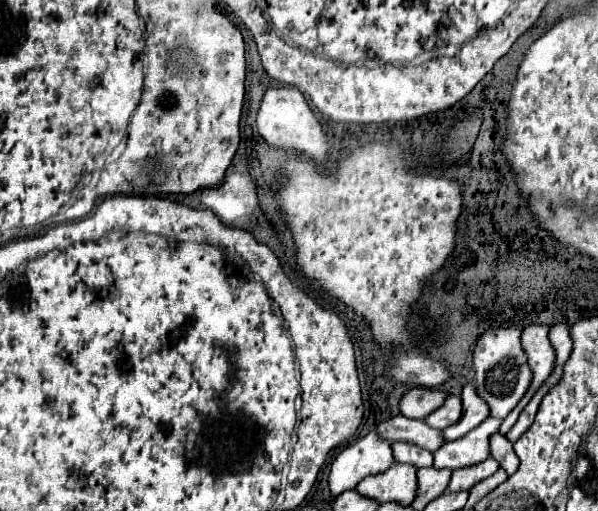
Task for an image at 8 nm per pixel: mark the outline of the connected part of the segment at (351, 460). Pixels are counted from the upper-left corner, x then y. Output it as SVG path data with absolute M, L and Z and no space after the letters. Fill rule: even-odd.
M376 431L358 439L338 453L330 467L330 491L340 495L346 489L354 489L364 477L386 471L394 463L390 441L382 439Z

